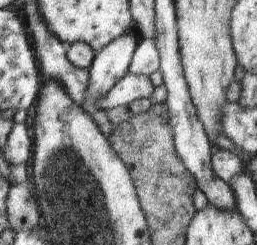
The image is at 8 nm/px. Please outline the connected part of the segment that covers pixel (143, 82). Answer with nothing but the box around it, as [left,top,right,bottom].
[95,74,154,110]

